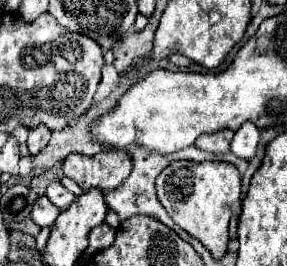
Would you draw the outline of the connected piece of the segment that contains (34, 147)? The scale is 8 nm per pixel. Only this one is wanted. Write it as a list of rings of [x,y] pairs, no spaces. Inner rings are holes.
[[[37,126],[37,128],[31,128],[29,130],[29,138],[27,138],[27,148],[31,154],[37,154],[41,152],[47,144],[49,144],[49,138],[51,138],[51,130],[47,126]]]

